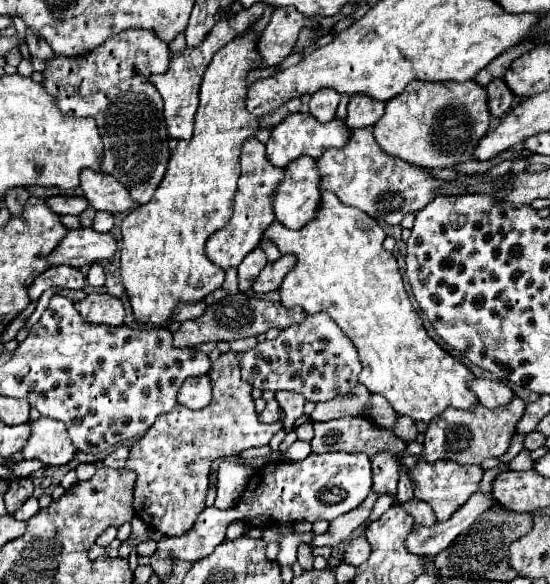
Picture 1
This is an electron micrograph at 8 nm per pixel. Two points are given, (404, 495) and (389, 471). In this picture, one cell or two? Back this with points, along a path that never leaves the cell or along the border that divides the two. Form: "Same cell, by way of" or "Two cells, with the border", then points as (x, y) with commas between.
Two cells, with the border (397, 502), (399, 472), (400, 467), (402, 467)

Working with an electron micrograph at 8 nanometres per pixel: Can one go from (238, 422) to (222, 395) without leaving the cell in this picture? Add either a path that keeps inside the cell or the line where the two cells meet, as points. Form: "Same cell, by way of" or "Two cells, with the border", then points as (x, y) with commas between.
Same cell, by way of (236, 408)

